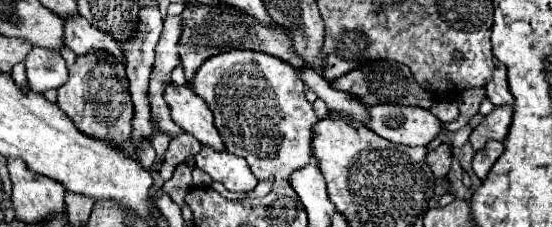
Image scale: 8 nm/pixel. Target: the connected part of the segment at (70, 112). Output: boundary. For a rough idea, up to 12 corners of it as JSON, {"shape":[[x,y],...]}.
{"shape":[[82,55],[58,107],[100,139],[130,137],[134,107],[120,63]]}

